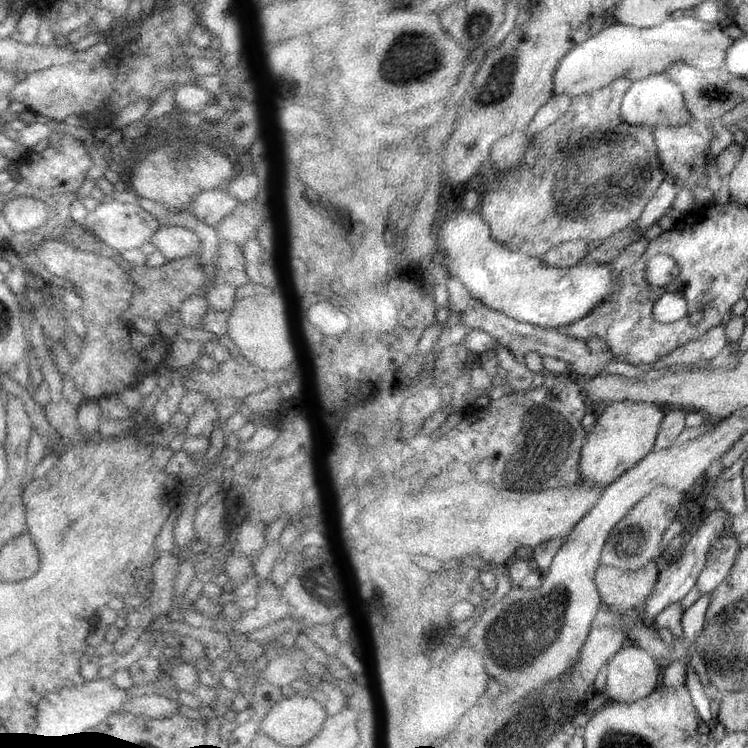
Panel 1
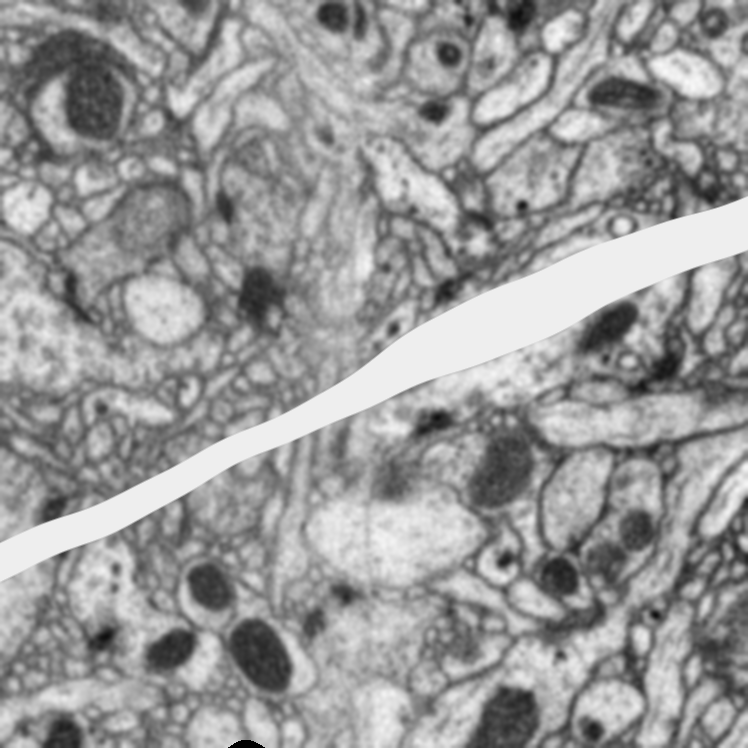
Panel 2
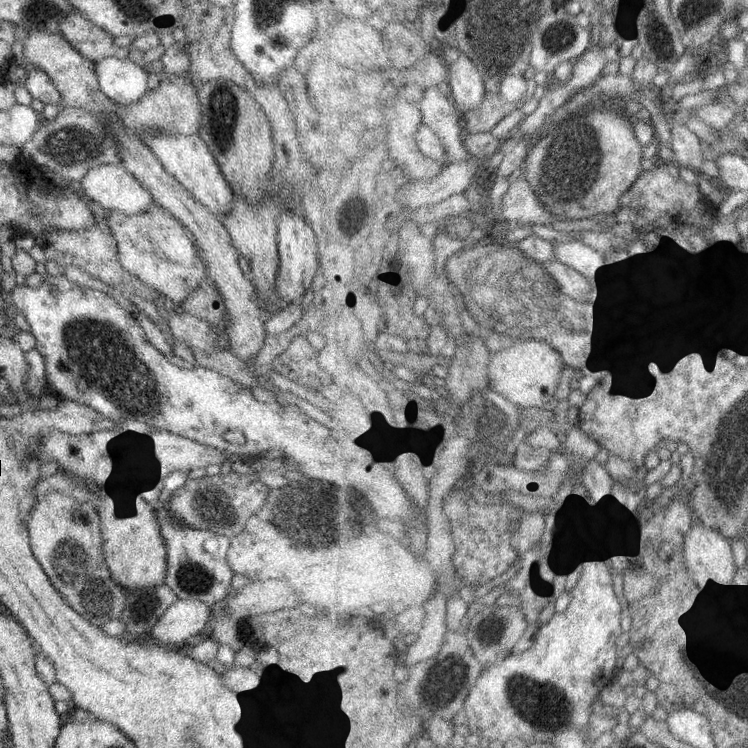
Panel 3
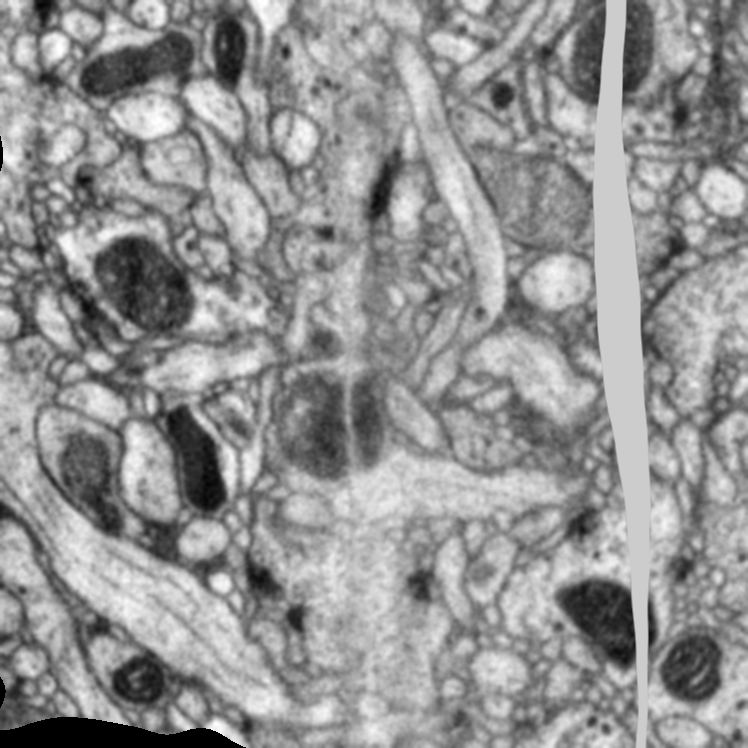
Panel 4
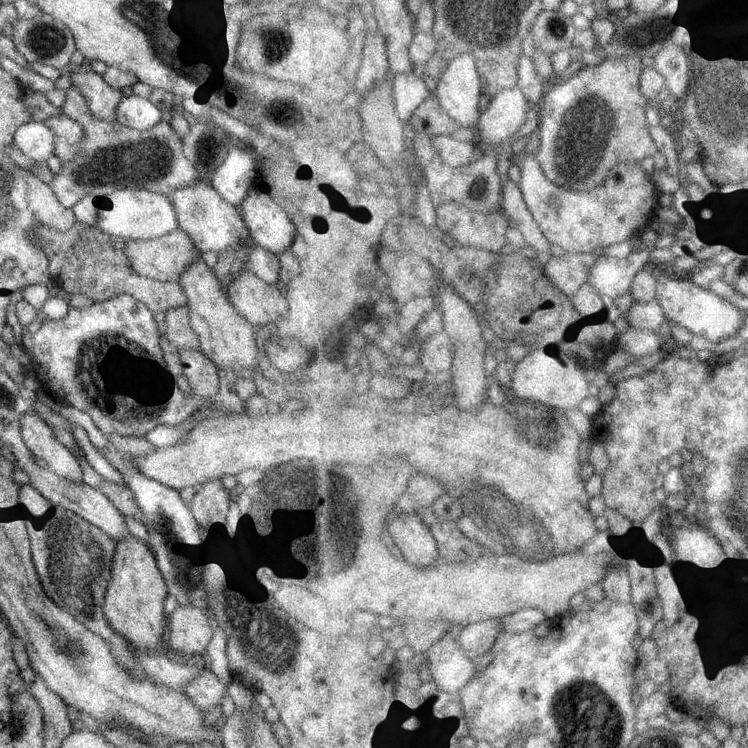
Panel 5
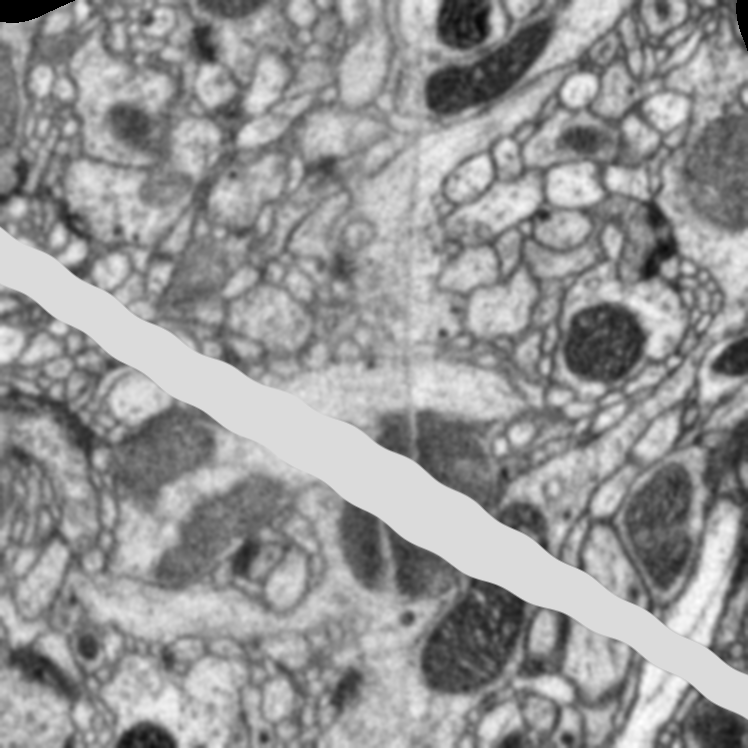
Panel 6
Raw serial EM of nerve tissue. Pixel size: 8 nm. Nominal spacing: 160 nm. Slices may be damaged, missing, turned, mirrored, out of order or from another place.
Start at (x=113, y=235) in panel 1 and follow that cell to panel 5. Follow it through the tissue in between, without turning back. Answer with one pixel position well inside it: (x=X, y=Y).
(x=699, y=310)

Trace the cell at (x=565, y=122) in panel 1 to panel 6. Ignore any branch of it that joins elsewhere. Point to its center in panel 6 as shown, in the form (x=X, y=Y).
(x=558, y=229)

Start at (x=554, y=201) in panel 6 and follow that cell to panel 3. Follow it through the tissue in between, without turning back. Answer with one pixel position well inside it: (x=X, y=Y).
(x=113, y=188)

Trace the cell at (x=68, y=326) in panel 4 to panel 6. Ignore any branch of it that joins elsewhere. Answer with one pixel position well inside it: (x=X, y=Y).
(x=669, y=430)

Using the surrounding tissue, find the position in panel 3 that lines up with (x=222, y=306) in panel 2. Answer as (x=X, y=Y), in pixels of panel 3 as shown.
(x=459, y=375)

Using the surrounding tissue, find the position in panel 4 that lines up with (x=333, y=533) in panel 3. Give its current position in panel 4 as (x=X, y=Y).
(x=343, y=447)

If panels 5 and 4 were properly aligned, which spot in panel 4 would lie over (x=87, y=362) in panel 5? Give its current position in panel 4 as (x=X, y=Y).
(x=121, y=263)

